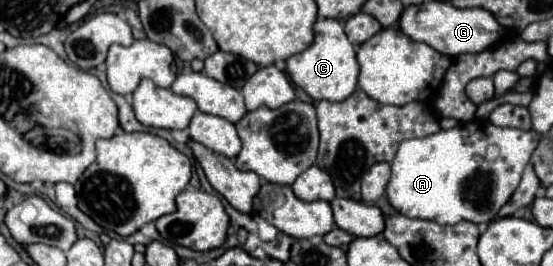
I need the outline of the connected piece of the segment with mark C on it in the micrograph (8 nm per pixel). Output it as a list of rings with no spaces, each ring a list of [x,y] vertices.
[[[318,19],[314,27],[314,43],[302,51],[300,55],[292,55],[286,65],[288,65],[288,75],[290,79],[302,87],[314,101],[342,101],[348,99],[356,91],[356,81],[358,81],[358,61],[356,61],[356,51],[352,43],[348,41],[344,33],[344,25],[338,19]]]

